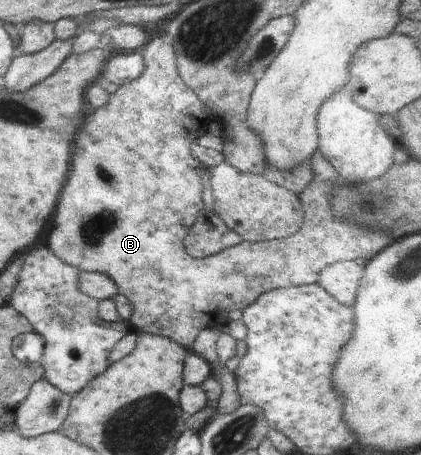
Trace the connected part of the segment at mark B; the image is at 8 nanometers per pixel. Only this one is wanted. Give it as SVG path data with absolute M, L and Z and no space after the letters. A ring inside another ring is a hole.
M158 35L143 47L142 56L144 69L142 75L136 77L128 83L118 86L115 93L110 94L108 103L102 107L86 111L83 119L82 127L78 129L76 137L74 137L74 157L72 157L72 169L70 169L70 177L62 189L60 201L58 201L58 211L56 211L56 219L54 219L54 229L50 233L50 241L48 247L52 253L56 253L60 257L62 263L67 263L77 270L85 272L98 272L99 274L107 275L115 283L117 293L124 296L133 305L133 313L130 315L134 330L147 332L148 334L158 334L166 336L181 346L192 347L194 339L201 330L208 327L210 329L220 329L229 322L228 313L233 309L242 311L247 305L250 305L257 297L260 297L265 291L270 291L276 288L287 288L294 286L301 286L304 284L316 284L319 280L319 275L326 266L335 264L336 262L358 261L358 259L366 259L370 261L374 256L377 256L388 244L387 238L380 232L371 231L361 226L353 226L352 224L343 224L335 219L331 212L330 197L332 195L332 188L339 181L339 173L334 166L331 166L322 155L319 149L316 149L312 155L311 168L313 169L313 182L299 193L299 200L305 203L306 219L303 221L302 227L291 236L279 239L268 240L263 242L240 242L238 245L232 245L228 249L223 249L220 253L208 255L208 257L190 257L184 251L184 237L192 225L192 221L196 221L199 213L204 210L204 202L202 202L202 177L206 175L207 169L202 162L195 159L190 154L188 143L195 141L196 137L203 135L206 131L200 131L202 125L206 125L209 120L202 111L203 103L198 99L198 96L181 80L176 69L174 47L172 47L172 37Z

